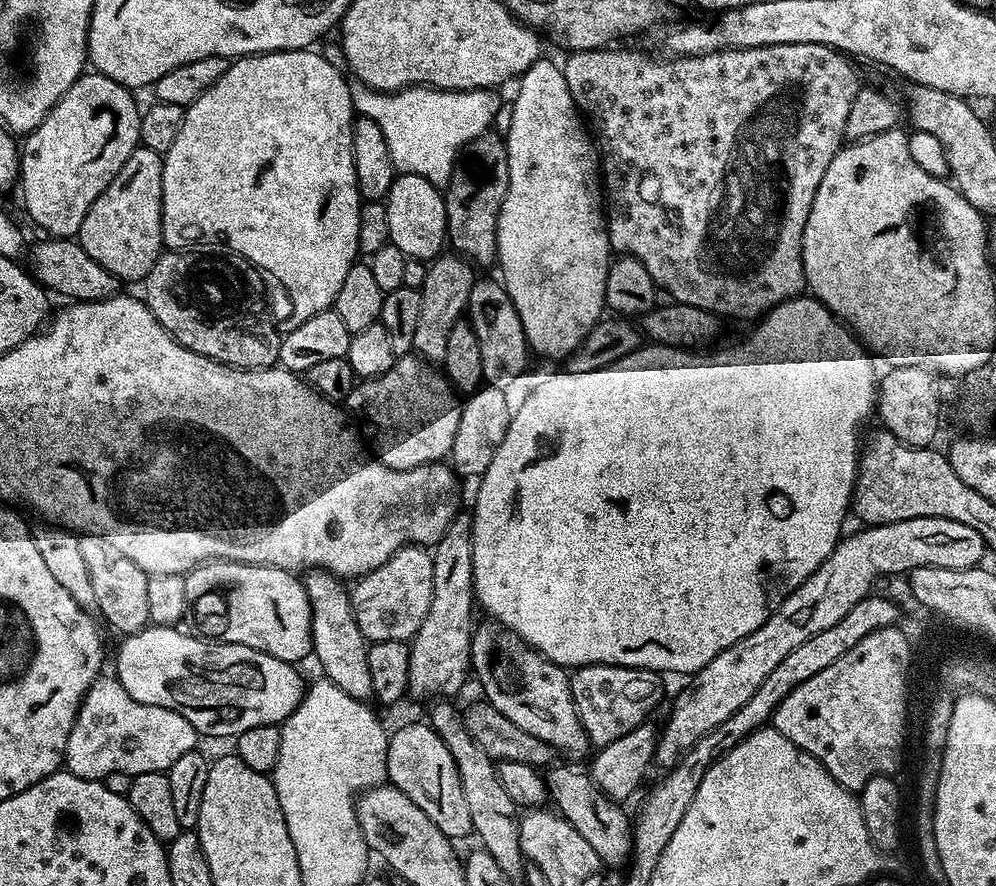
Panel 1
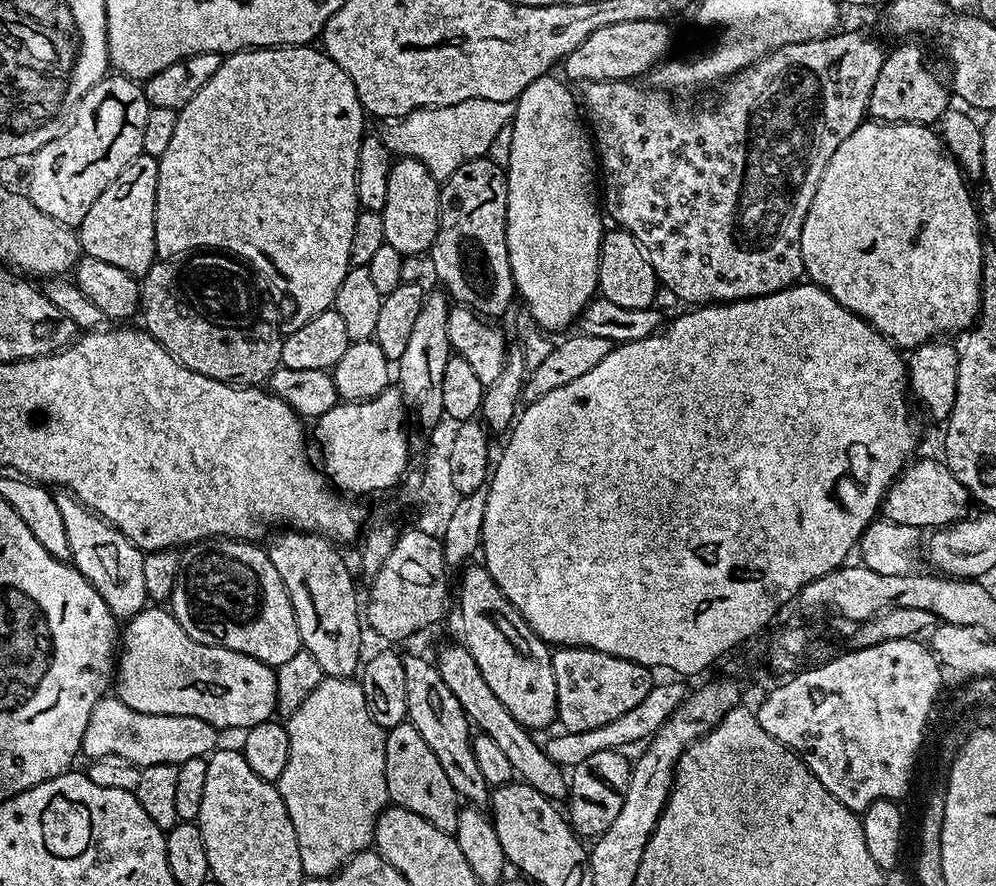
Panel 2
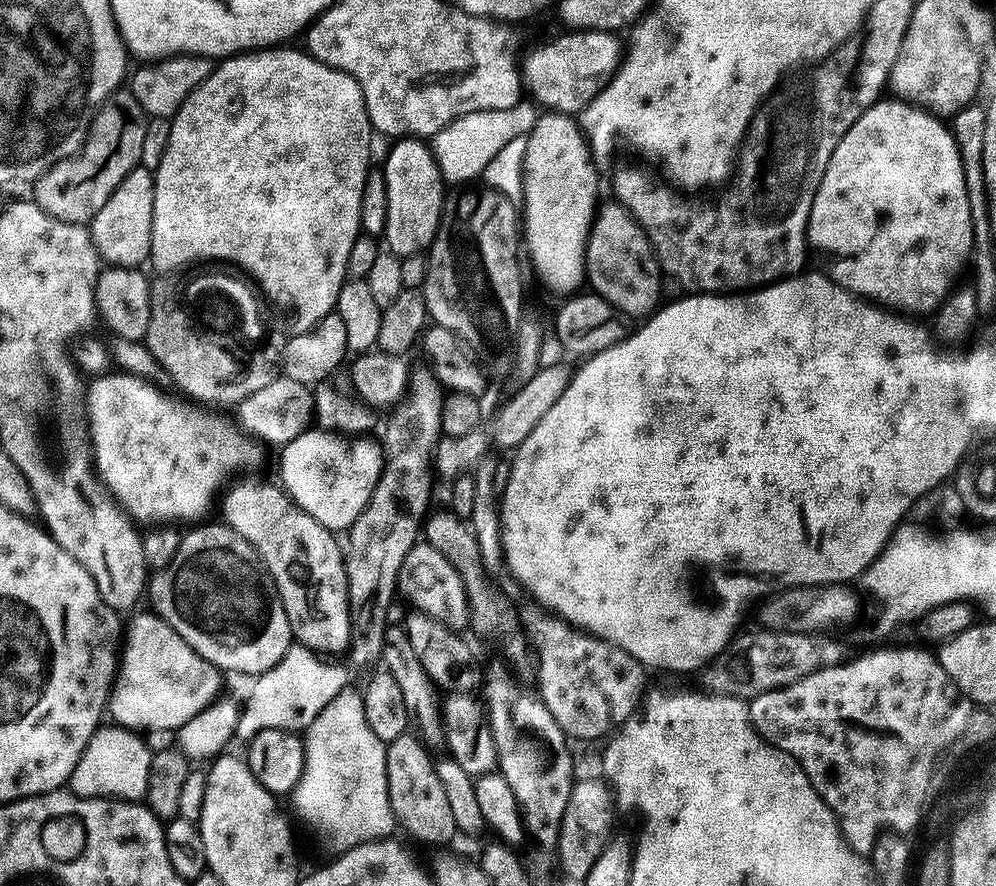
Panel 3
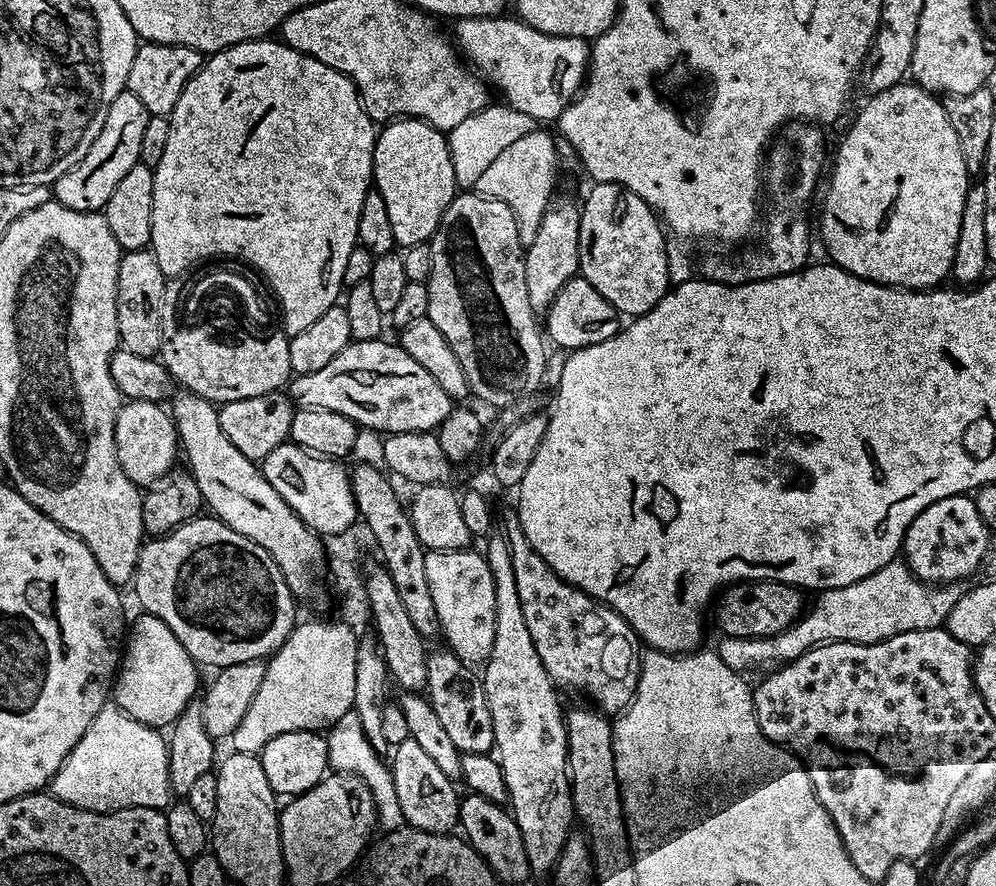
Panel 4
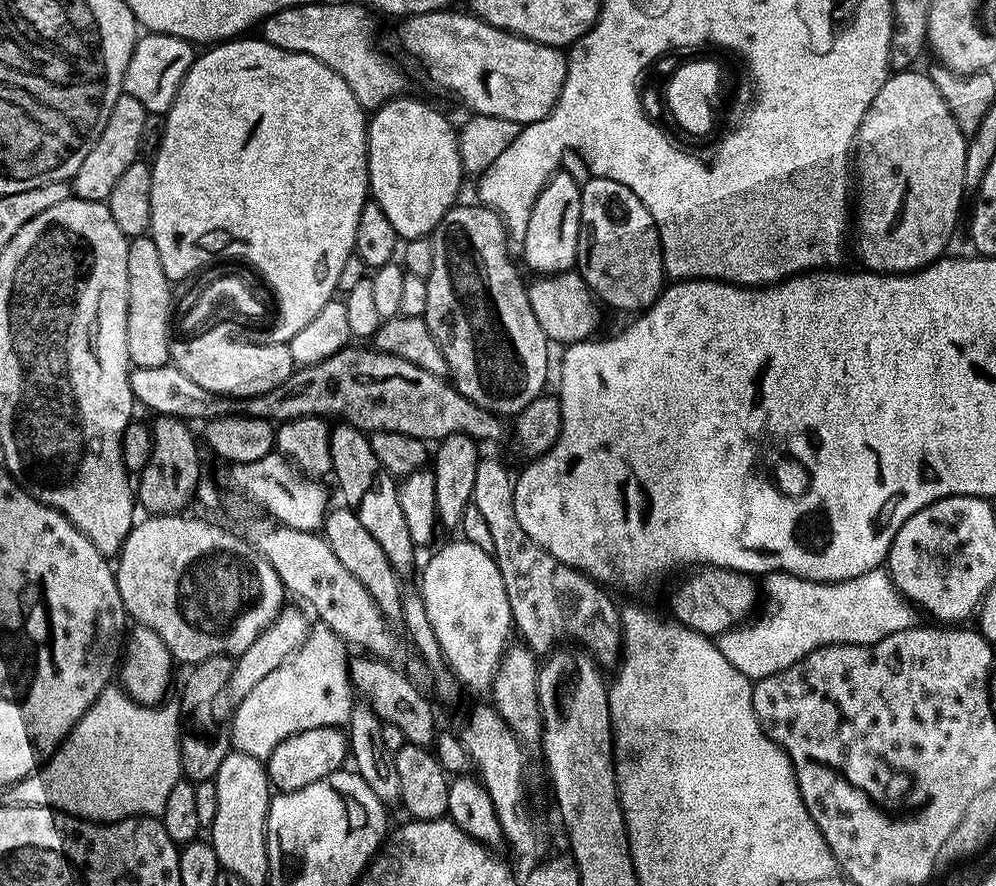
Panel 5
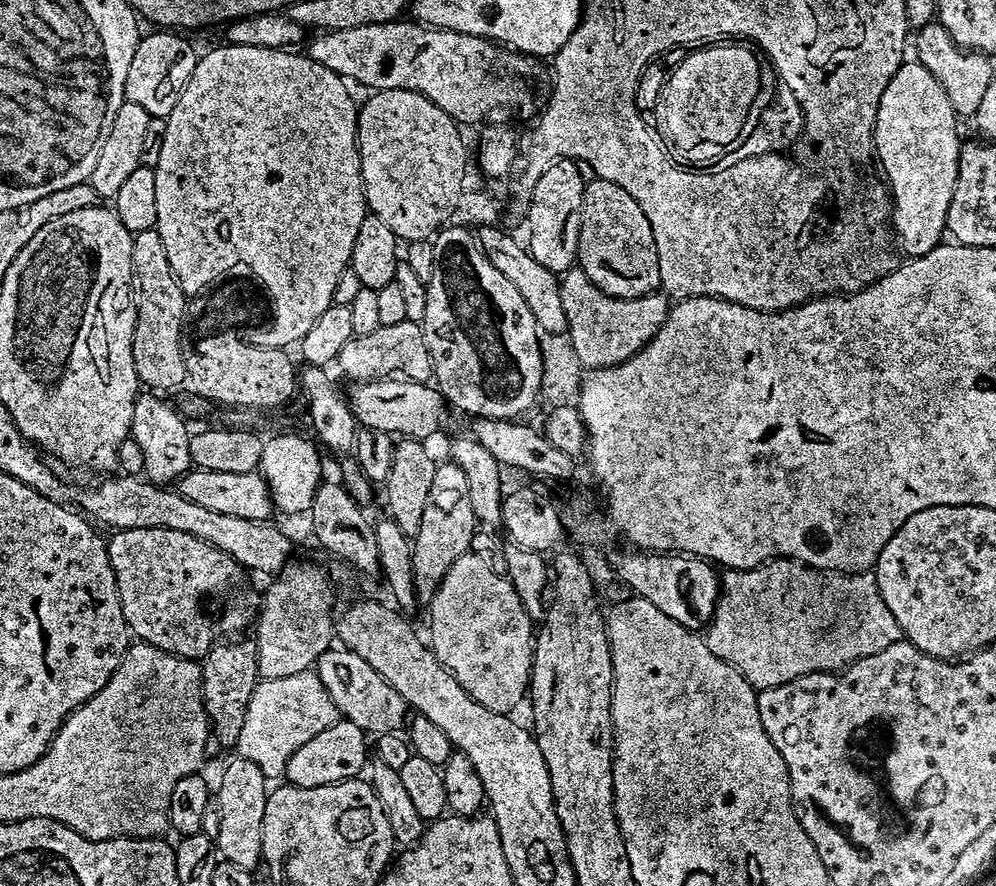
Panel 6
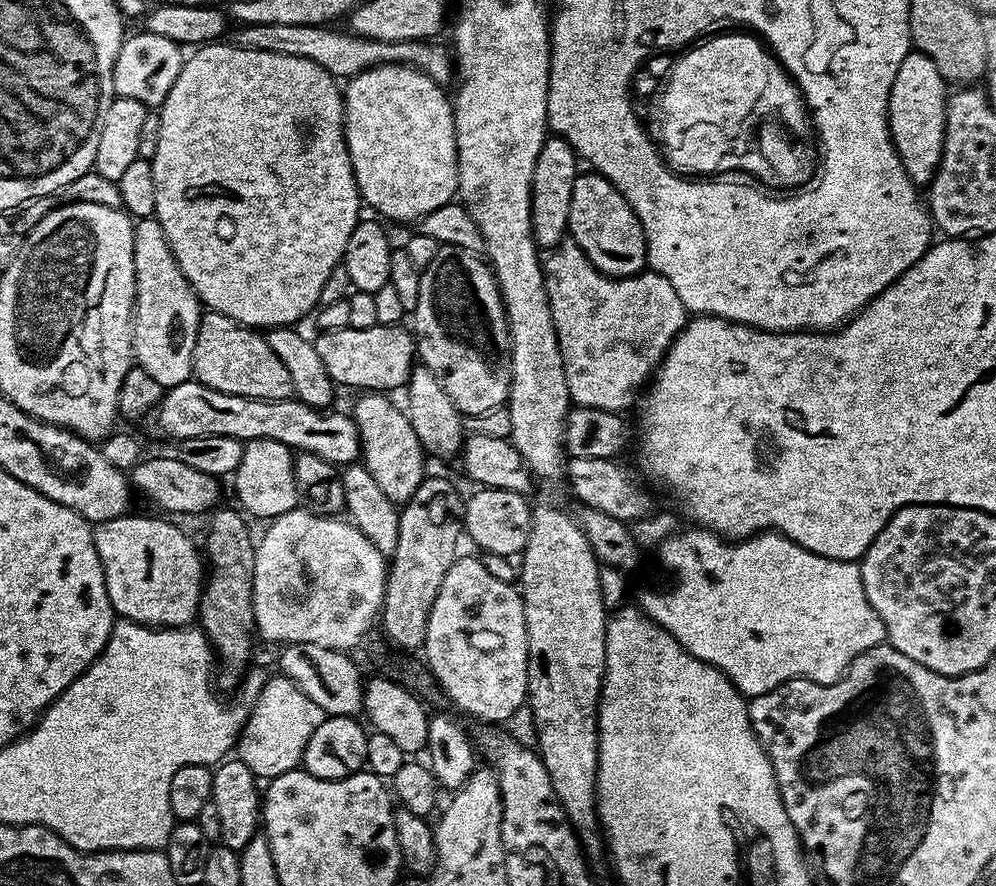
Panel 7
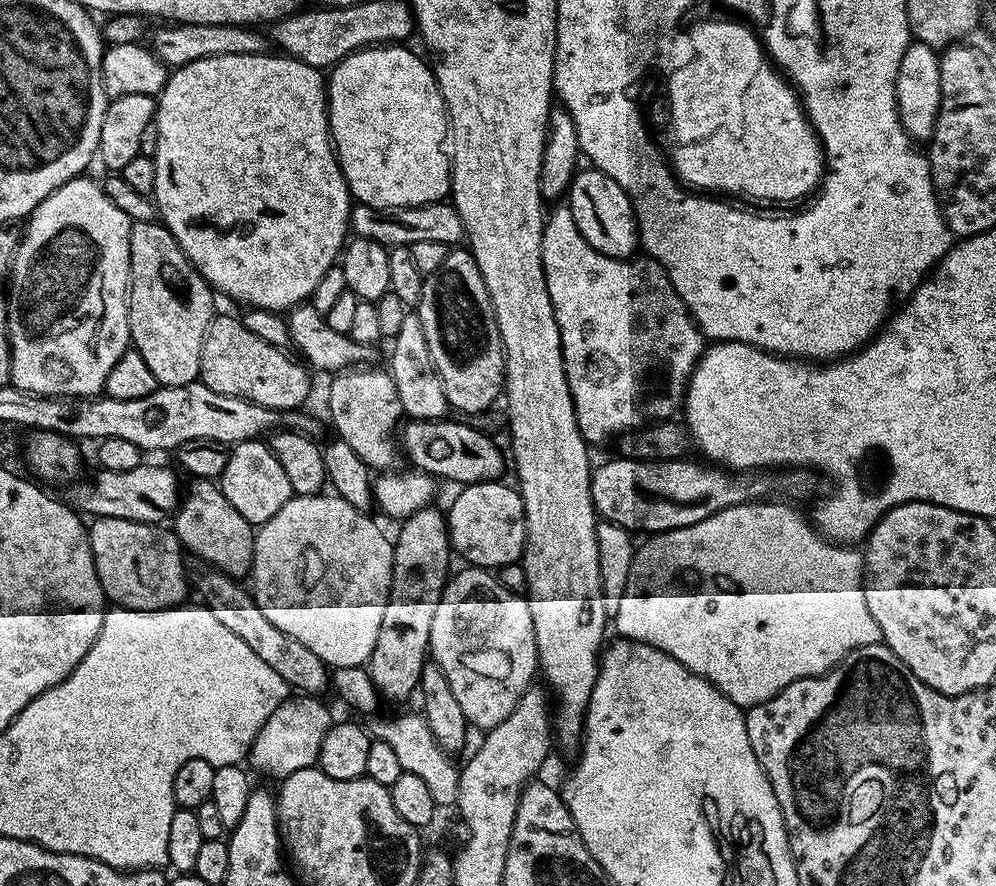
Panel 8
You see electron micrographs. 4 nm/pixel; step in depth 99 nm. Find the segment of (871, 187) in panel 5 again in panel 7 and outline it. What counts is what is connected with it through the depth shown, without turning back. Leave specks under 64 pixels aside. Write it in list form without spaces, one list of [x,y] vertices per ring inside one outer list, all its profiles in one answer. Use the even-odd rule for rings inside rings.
[[[912,50],[906,58],[902,58],[902,66],[898,66],[894,86],[888,95],[888,129],[906,174],[917,186],[931,185],[932,177],[936,175],[936,167],[940,165],[940,159],[944,156],[948,131],[949,95],[949,85],[942,78],[942,74],[938,74],[938,66],[934,66],[934,62],[926,58],[926,54]]]

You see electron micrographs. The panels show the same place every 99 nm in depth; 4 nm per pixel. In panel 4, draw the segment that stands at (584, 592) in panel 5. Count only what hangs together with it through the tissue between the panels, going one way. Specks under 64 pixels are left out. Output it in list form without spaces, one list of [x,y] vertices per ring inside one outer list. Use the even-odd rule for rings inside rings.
[[[508,510],[504,516],[503,535],[510,546],[510,554],[514,566],[514,578],[518,584],[518,602],[522,602],[522,614],[526,618],[526,626],[530,629],[530,638],[534,642],[534,650],[538,650],[538,658],[542,658],[542,666],[546,666],[546,674],[552,679],[557,689],[569,688],[572,692],[581,692],[589,705],[595,706],[604,714],[619,714],[628,707],[634,698],[638,678],[640,677],[641,657],[632,649],[634,640],[632,627],[620,617],[613,608],[607,608],[587,596],[582,589],[566,583],[550,565],[530,546],[520,525],[520,518],[515,511]]]

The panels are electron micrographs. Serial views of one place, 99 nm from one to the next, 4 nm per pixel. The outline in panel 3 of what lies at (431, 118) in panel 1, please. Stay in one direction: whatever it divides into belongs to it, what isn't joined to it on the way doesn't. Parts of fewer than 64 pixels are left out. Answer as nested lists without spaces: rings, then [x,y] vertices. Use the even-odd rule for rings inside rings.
[[[522,98],[510,106],[510,110],[482,110],[450,122],[430,140],[441,176],[452,186],[464,186],[475,181],[472,180],[475,176],[476,179],[483,177],[486,166],[490,166],[490,158],[494,158],[506,142],[527,137],[536,124],[537,115],[537,105],[531,99]]]

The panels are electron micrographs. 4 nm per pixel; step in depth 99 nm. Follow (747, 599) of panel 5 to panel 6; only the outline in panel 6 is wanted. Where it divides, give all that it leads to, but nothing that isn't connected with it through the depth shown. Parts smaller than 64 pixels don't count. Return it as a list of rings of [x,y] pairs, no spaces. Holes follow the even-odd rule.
[[[628,551],[632,552],[610,553],[608,564],[616,571],[615,579],[629,593],[654,602],[654,606],[658,606],[662,614],[667,614],[669,618],[674,618],[674,622],[687,628],[695,629],[699,620],[704,622],[709,619],[711,609],[720,595],[722,583],[717,569],[709,561],[679,552]]]

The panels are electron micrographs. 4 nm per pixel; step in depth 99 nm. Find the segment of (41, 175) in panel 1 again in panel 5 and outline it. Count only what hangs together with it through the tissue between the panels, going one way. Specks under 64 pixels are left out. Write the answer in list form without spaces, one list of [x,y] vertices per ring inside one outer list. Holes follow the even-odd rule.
[[[121,94],[116,99],[108,124],[70,181],[71,191],[79,199],[107,201],[110,190],[114,190],[114,182],[122,178],[122,174],[131,164],[137,163],[139,156],[136,155],[140,152],[140,139],[144,136],[144,119],[146,113],[138,98]]]

